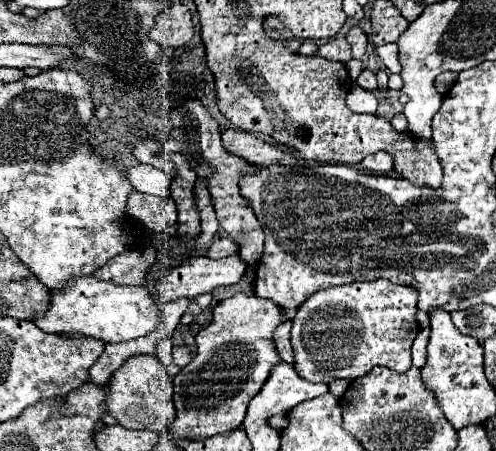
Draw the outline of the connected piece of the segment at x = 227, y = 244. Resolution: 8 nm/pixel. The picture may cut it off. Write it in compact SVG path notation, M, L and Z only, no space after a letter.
M214 238L214 242L212 242L212 246L208 248L206 256L212 258L212 260L220 260L220 258L224 258L224 256L234 254L236 250L238 250L238 248L236 248L236 244L232 242L232 238Z

